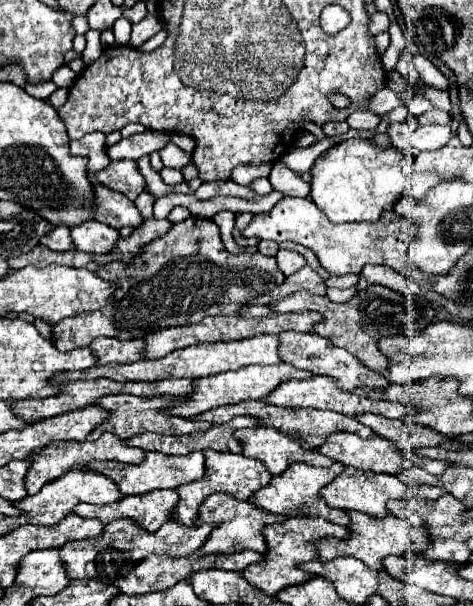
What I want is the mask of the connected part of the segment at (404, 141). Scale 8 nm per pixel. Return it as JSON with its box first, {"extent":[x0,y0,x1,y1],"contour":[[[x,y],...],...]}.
{"extent":[387,123,422,156],"contour":[[[395,123],[387,129],[393,145],[399,150],[409,150],[412,156],[417,156],[422,151],[417,151],[415,147],[411,147],[411,129],[407,123]]]}

